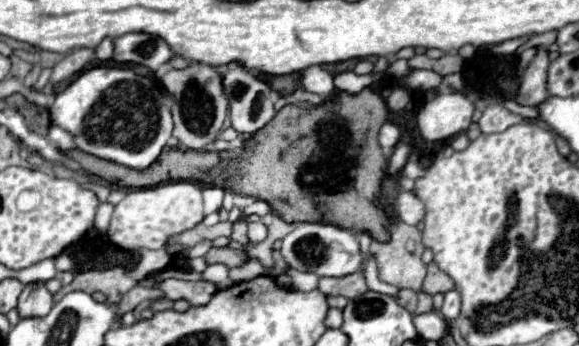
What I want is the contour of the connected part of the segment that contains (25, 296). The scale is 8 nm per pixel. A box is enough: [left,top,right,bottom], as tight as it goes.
[17,283,53,319]

